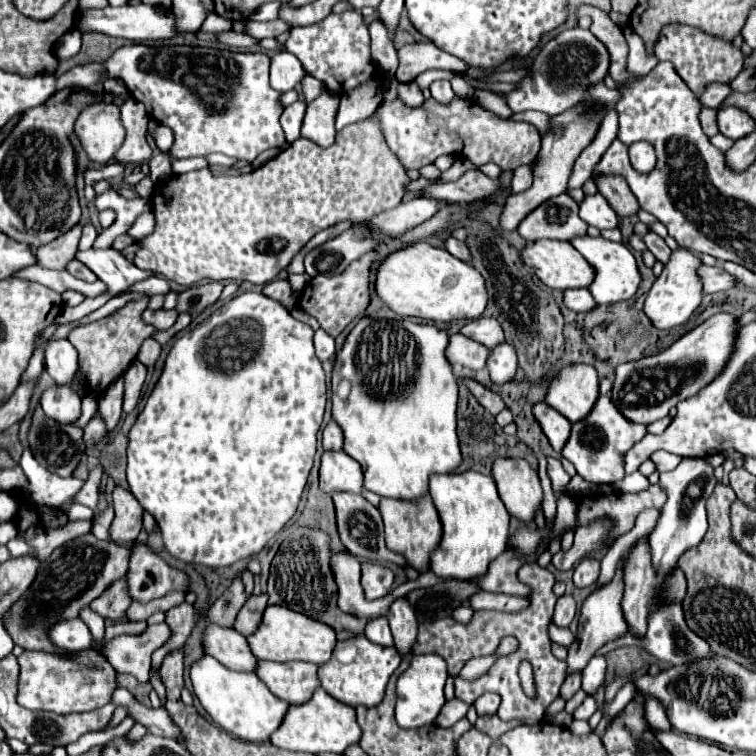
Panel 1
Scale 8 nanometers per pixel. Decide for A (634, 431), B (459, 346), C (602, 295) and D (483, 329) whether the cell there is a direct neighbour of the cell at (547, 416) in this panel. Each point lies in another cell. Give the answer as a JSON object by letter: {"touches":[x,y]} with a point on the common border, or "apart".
{"A":{"touches":[568,440]},"B":"apart","C":"apart","D":"apart"}

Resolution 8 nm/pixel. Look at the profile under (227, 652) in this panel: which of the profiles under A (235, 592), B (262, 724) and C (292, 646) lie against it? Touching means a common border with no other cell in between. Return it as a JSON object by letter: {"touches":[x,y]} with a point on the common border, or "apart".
{"A":{"touches":[220,626]},"B":{"touches":[227,667]},"C":{"touches":[251,649]}}

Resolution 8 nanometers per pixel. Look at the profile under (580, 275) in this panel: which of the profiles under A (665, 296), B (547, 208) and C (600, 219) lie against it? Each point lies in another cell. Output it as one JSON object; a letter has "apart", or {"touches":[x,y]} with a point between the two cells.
{"A":"apart","B":{"touches":[548,238]},"C":"apart"}

